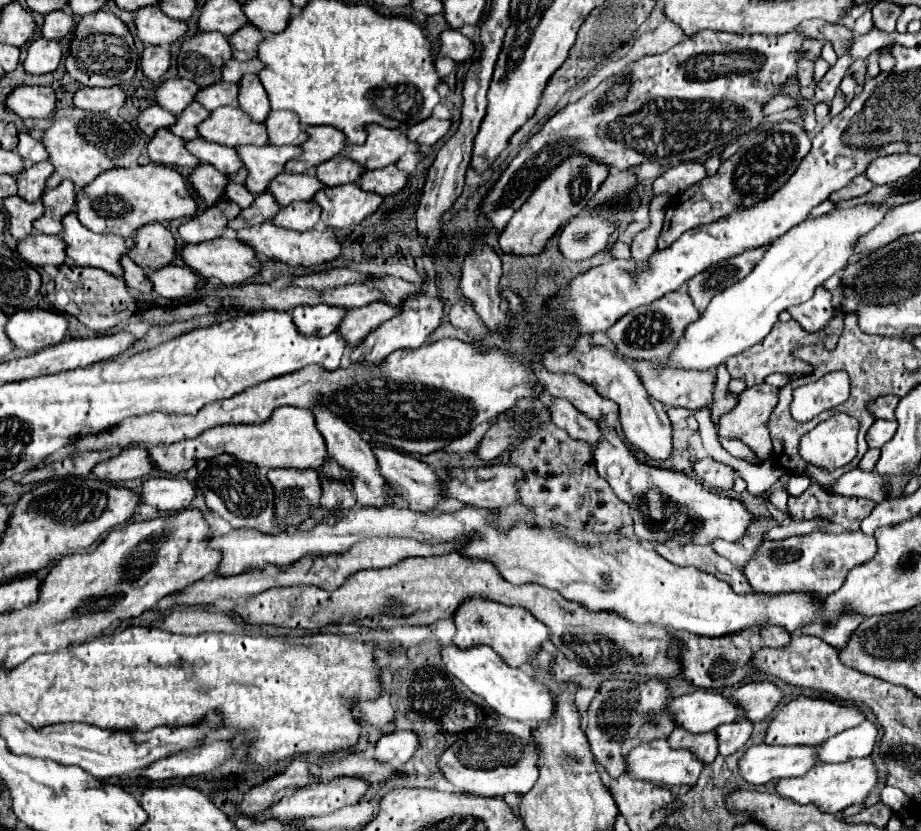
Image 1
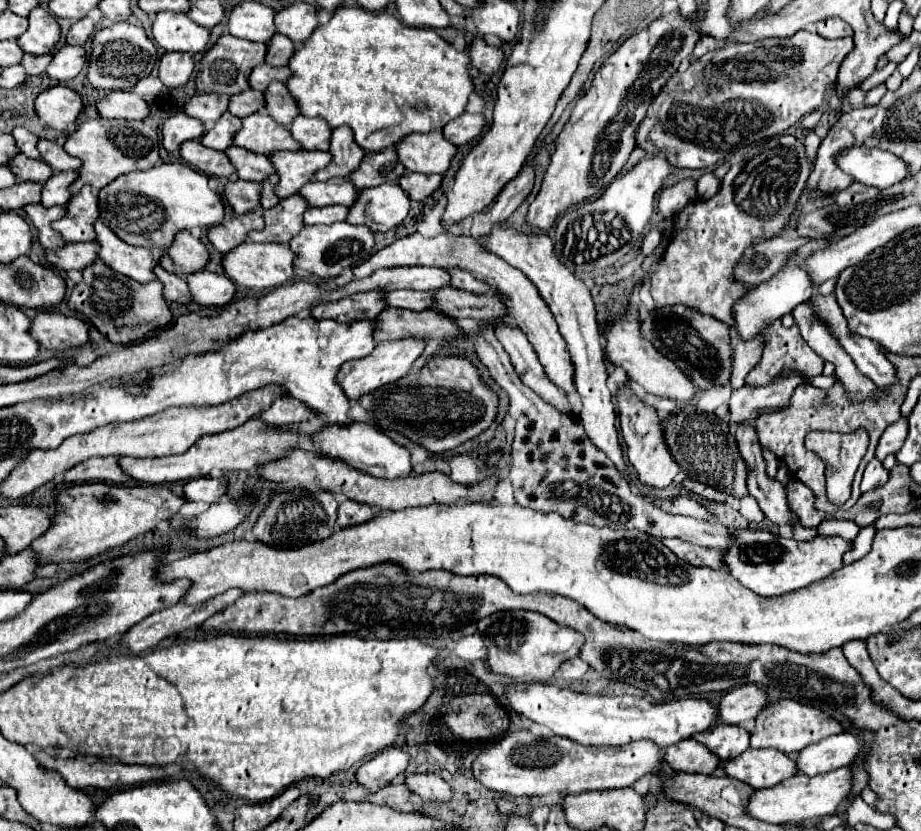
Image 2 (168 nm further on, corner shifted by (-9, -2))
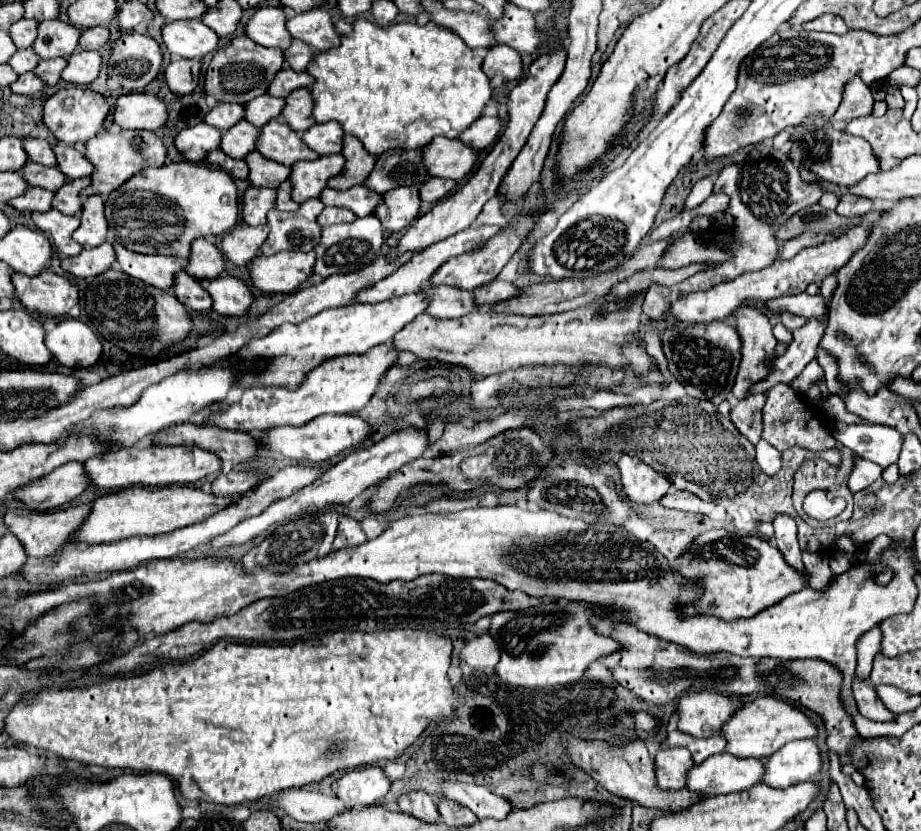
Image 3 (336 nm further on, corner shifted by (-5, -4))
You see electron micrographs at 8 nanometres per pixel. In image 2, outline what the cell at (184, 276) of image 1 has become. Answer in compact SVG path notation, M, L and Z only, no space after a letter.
M198 271L186 277L194 301L202 307L226 307L236 297L236 285L226 277L212 271Z

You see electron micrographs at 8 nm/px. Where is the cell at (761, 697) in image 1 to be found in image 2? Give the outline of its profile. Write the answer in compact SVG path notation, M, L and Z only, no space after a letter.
M742 685L726 695L718 703L718 719L714 725L746 725L756 719L756 715L766 705L766 691L758 685Z

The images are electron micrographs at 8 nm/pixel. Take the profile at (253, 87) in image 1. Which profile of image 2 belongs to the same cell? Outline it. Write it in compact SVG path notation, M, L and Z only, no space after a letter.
M274 81L268 89L266 89L266 111L268 115L278 121L280 125L290 125L292 119L300 113L300 109L296 107L296 99L292 99L292 95L288 95L288 87L284 87L284 83Z

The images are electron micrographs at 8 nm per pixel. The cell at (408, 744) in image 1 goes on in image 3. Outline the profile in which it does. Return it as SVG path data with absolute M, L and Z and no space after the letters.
M362 767L354 769L338 781L338 797L348 807L366 807L382 799L392 785L392 779L384 773L382 767Z

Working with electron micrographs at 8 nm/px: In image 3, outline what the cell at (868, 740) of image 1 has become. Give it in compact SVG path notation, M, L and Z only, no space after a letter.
M800 739L784 745L766 761L764 783L770 787L790 787L812 779L822 769L822 757L816 739Z

